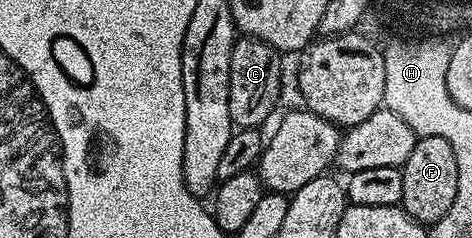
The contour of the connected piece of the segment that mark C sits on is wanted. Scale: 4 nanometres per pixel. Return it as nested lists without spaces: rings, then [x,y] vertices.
[[[242,37],[235,42],[228,85],[228,109],[235,128],[261,128],[261,123],[273,113],[278,103],[278,90],[282,87],[282,63],[278,59],[281,59],[279,52],[259,39]]]

